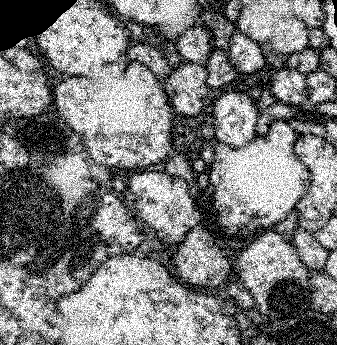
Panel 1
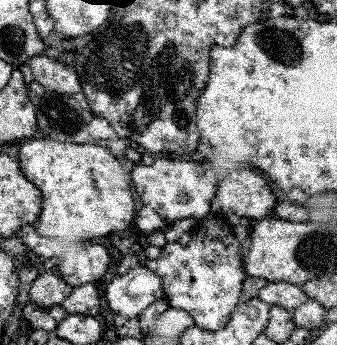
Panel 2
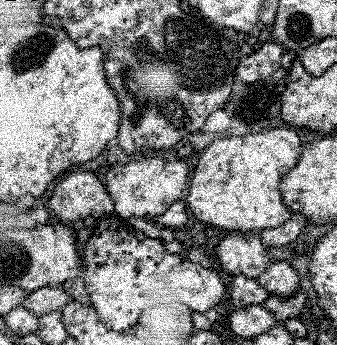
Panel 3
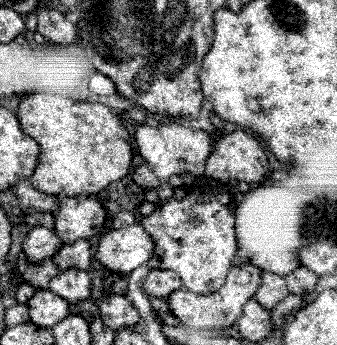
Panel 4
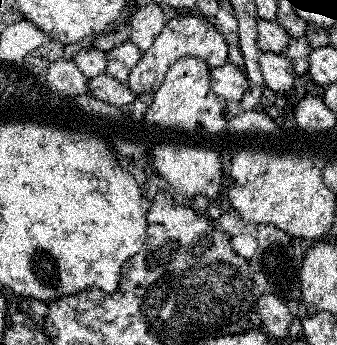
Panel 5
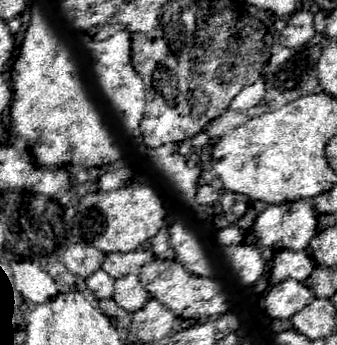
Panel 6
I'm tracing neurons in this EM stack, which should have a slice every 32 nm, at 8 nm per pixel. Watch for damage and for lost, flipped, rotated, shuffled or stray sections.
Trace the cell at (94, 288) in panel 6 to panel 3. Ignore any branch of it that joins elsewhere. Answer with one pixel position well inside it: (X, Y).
(19, 321)

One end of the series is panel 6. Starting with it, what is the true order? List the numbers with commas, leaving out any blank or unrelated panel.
6, 5, 4, 1, 3, 2

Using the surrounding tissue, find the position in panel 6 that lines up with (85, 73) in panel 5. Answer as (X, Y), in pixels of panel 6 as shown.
(97, 272)

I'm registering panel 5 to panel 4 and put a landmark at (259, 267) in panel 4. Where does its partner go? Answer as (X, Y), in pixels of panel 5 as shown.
(127, 88)

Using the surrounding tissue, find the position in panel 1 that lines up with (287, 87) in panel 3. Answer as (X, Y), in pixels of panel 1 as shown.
(16, 117)

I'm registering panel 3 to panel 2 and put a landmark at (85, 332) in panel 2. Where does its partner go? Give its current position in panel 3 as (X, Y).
(246, 324)

